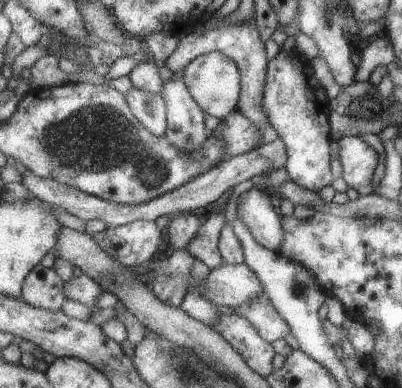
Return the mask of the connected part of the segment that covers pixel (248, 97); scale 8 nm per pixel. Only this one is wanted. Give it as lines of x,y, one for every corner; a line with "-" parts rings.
245,19
243,22
233,23
233,25
221,25
212,30
189,32
179,37
178,44
174,51
168,56
165,66
172,72
184,69
185,64
200,55
218,51
233,60
240,73
240,92
236,109
247,119
250,119
262,131
262,143
269,143
277,139
276,131
272,129
268,122
268,117
260,108
260,93
265,79
267,58
265,48
259,32
255,28
254,19

